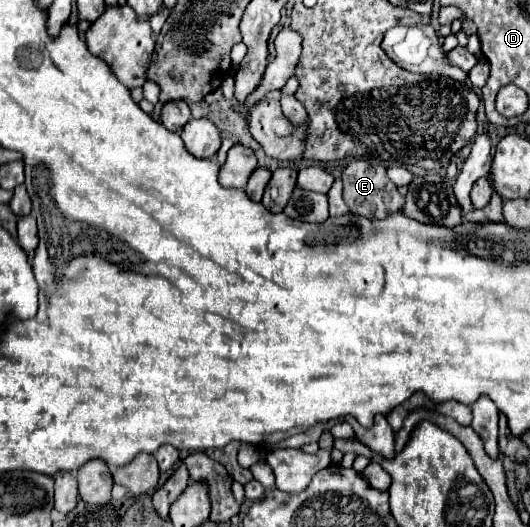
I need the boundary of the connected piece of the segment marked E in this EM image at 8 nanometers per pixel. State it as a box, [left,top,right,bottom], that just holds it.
[342,159,404,219]

